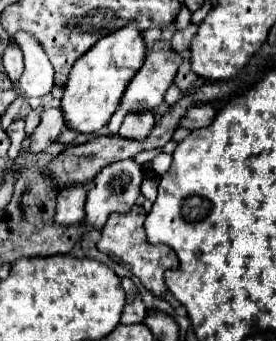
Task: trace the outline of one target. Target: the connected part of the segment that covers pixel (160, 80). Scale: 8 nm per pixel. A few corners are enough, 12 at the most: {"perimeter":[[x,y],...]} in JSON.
{"perimeter":[[151,51],[127,85],[109,131],[127,113],[155,111],[181,57]]}

